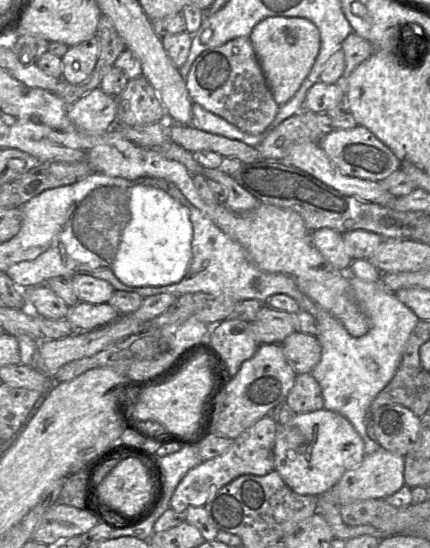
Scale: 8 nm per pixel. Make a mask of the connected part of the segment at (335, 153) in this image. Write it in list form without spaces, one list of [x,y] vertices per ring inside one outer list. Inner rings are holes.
[[[363,126],[334,129],[331,133],[322,136],[318,142],[336,169],[346,176],[381,182],[401,168],[395,154]]]

